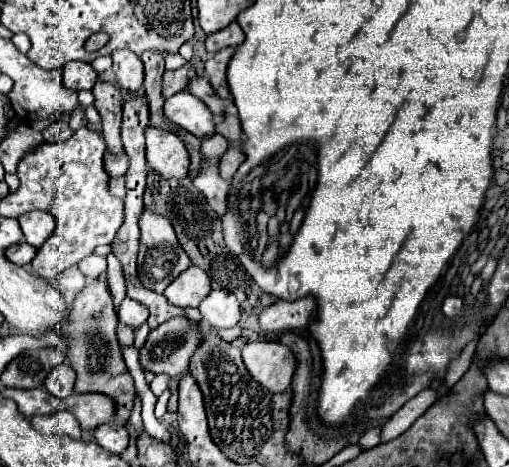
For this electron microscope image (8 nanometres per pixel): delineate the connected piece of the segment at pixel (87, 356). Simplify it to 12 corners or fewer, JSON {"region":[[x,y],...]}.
{"region":[[105,276],[77,294],[67,356],[75,392],[109,394],[127,424],[135,386]]}

